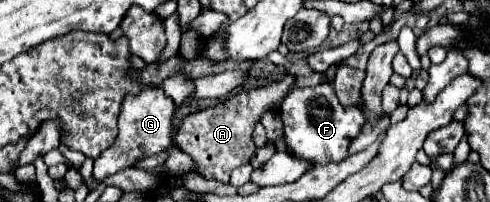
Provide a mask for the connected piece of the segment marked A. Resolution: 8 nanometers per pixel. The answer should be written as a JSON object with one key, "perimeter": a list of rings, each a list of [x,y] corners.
{"perimeter":[[[285,75],[281,81],[273,81],[267,87],[241,91],[211,109],[185,117],[179,131],[175,133],[177,147],[187,155],[191,155],[199,175],[227,183],[231,171],[241,165],[247,165],[251,161],[251,155],[255,153],[255,143],[251,139],[255,123],[261,121],[263,113],[267,113],[271,105],[275,105],[279,99],[283,99],[289,93],[293,79],[295,79],[293,75]]]}

